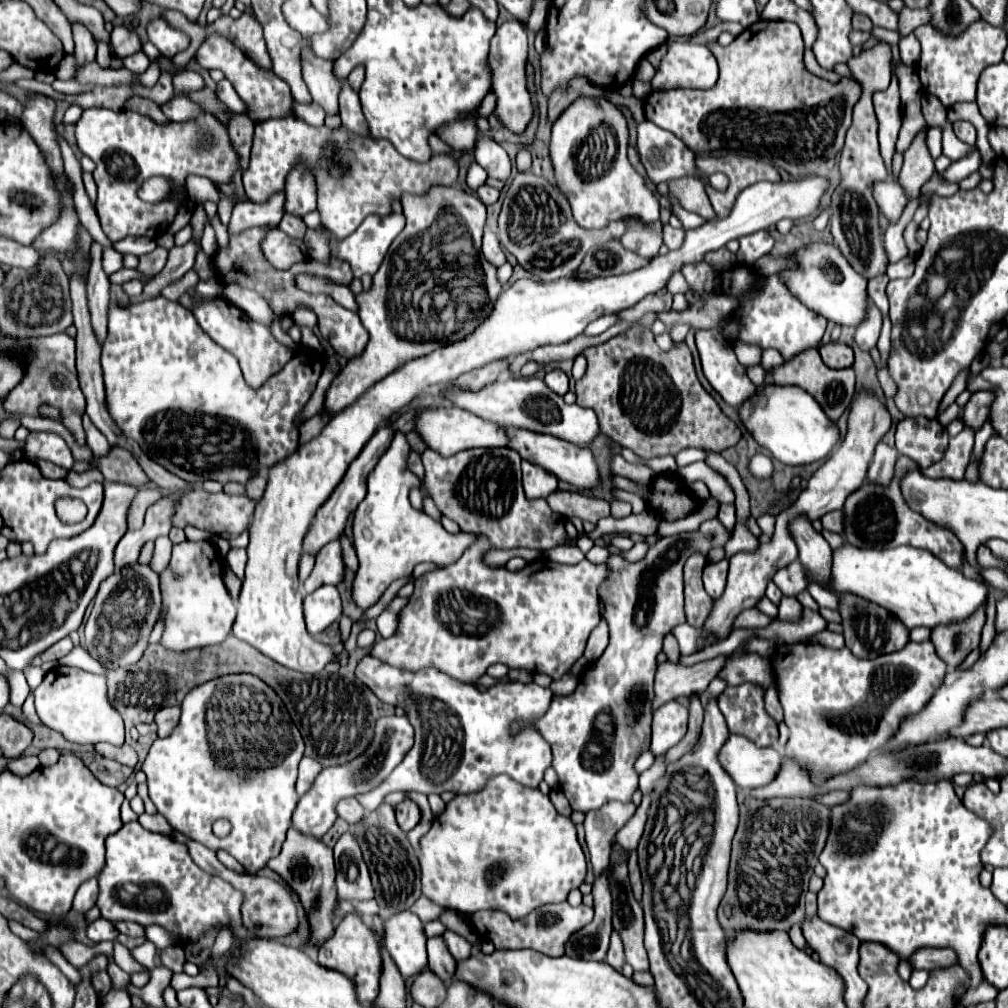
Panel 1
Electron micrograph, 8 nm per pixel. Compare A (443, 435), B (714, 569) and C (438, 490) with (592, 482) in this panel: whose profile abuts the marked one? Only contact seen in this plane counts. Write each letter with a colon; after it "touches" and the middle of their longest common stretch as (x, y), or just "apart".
A: touches (508, 436)
B: apart
C: touches (516, 452)

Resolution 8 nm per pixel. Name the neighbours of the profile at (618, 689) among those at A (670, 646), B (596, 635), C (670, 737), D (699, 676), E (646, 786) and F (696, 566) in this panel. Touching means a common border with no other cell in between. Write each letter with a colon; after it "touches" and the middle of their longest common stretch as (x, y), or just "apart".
A: touches (663, 639)
B: touches (608, 640)
C: touches (651, 729)
D: touches (653, 687)
E: touches (638, 781)
F: touches (683, 581)

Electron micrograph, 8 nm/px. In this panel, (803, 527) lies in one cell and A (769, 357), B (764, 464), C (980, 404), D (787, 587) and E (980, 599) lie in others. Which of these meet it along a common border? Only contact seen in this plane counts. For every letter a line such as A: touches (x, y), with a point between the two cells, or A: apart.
A: apart
B: apart
C: apart
D: touches (804, 570)
E: touches (831, 568)

